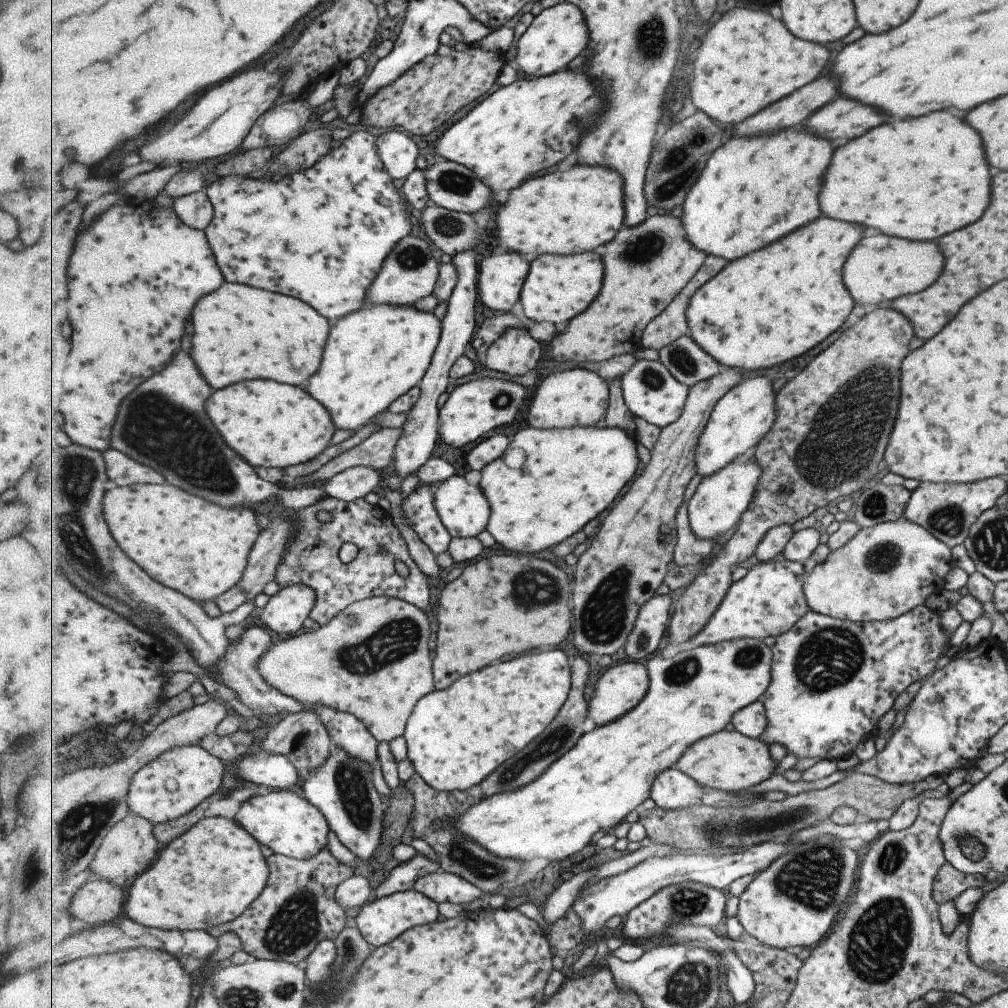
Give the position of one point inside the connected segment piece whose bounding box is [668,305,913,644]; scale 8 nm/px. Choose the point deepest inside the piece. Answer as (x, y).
(844, 402)

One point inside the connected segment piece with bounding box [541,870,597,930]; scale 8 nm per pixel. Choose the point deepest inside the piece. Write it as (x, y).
(559, 902)

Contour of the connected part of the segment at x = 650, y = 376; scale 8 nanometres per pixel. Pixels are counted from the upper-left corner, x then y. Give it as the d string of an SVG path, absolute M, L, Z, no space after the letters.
M640 360L621 379L624 400L631 413L661 429L681 419L688 404L689 386L682 384L659 361Z

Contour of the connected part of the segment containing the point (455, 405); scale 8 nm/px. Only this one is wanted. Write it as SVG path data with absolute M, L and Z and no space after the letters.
M484 377L453 387L446 404L440 410L440 438L444 443L454 448L465 448L471 442L479 442L491 430L495 430L499 426L505 426L505 424L511 424L515 420L517 412L521 410L521 402L525 402L525 400L527 400L527 390L523 386L515 382L509 382L509 380L501 380L501 378Z

